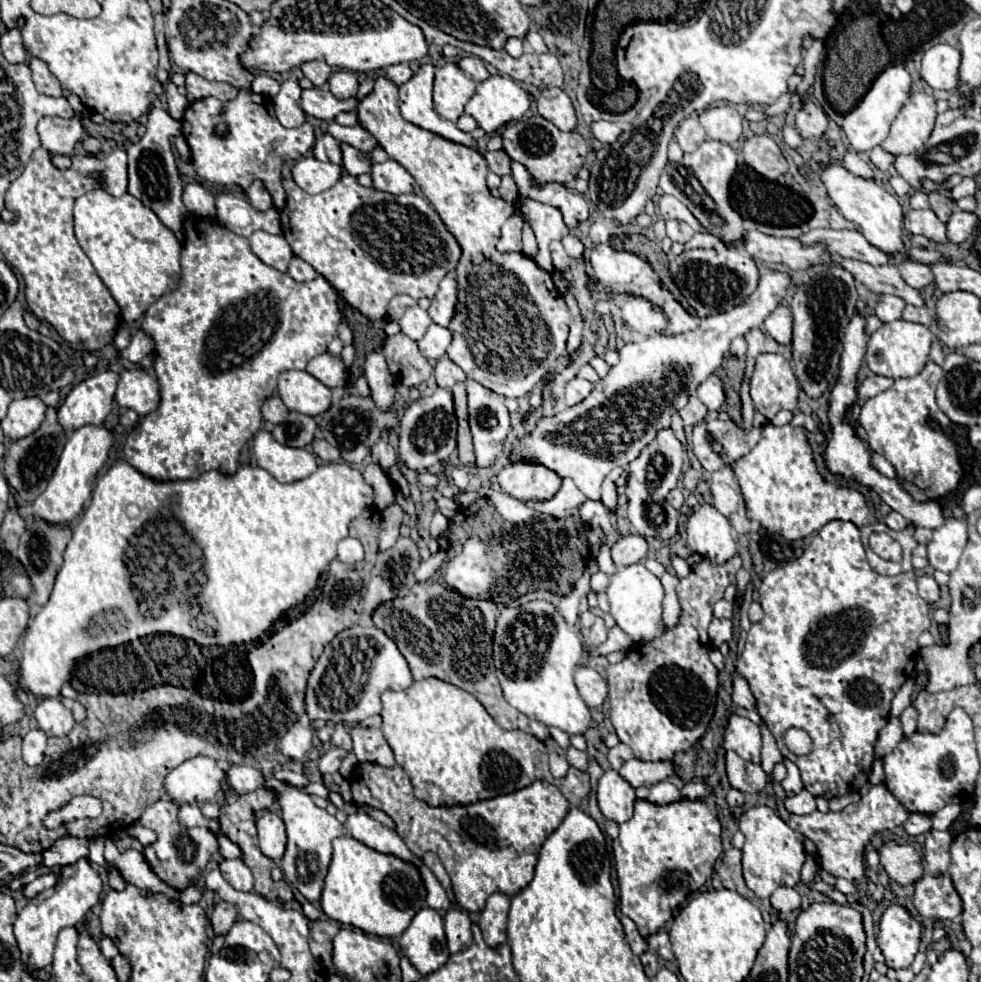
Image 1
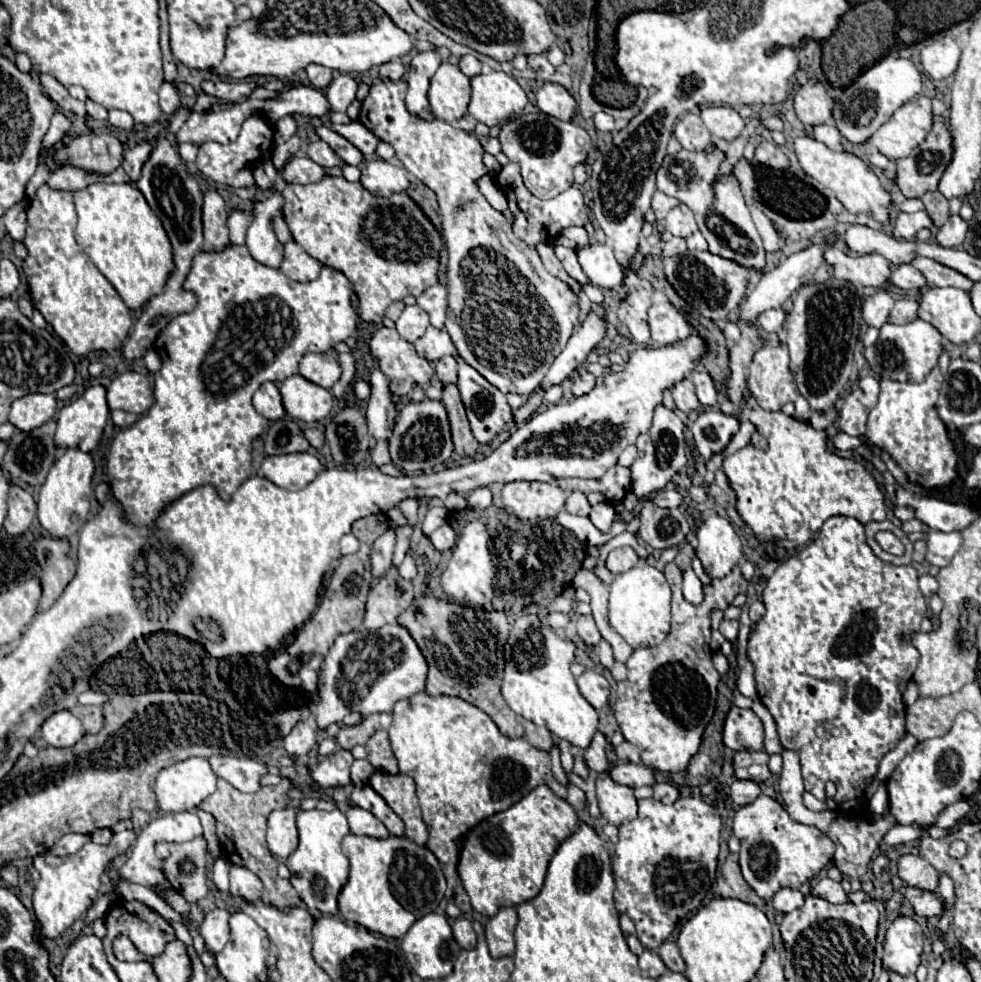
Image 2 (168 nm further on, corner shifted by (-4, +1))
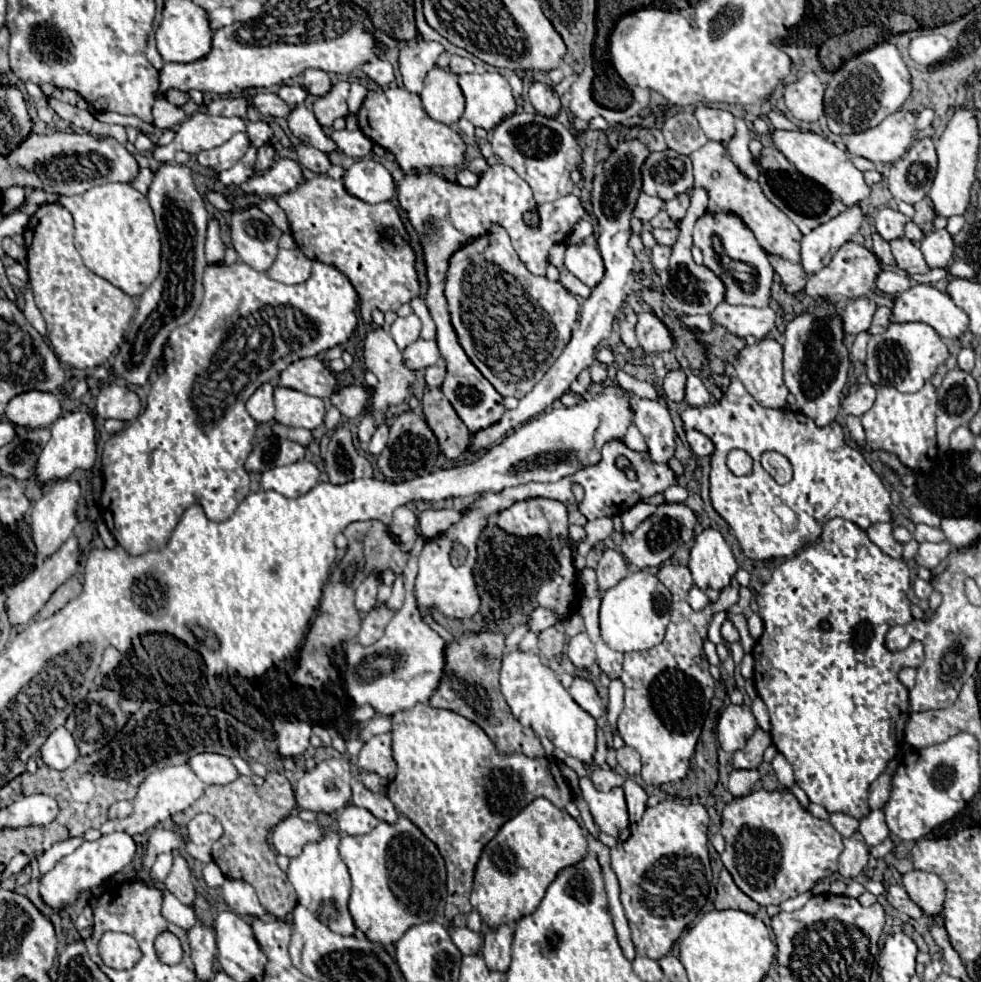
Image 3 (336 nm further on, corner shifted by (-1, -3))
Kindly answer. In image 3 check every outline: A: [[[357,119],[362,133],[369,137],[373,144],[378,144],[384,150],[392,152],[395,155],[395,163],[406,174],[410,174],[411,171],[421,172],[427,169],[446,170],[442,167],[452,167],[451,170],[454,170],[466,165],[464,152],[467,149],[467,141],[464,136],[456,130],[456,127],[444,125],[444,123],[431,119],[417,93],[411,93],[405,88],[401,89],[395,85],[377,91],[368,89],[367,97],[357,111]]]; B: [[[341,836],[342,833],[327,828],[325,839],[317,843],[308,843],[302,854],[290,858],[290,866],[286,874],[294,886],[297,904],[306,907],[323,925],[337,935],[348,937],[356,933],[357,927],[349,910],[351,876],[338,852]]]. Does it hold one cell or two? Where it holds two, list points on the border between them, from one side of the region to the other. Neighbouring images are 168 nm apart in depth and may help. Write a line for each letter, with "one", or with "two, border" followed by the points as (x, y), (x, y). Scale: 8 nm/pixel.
A: one
B: one

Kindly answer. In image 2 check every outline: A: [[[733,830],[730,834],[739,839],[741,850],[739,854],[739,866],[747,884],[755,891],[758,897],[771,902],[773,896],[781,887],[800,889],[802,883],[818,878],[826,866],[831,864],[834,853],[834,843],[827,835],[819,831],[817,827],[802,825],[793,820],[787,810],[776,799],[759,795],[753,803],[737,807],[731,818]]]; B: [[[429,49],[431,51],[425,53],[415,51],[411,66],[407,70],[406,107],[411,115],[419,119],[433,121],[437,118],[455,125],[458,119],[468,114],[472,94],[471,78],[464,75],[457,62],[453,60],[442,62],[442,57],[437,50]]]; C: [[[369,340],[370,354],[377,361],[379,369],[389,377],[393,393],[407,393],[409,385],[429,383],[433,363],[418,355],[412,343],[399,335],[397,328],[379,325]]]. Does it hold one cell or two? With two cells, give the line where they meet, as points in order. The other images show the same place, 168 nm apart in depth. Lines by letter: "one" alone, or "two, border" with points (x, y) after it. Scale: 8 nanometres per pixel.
A: one
B: two, border (441, 61), (430, 78), (427, 91), (428, 103), (436, 117)
C: one

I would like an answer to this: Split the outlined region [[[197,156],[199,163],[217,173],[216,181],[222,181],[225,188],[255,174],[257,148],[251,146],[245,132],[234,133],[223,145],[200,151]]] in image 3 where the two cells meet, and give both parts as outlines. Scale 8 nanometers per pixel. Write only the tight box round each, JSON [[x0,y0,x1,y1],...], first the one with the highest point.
[[197,132,250,173],[216,146,257,188]]

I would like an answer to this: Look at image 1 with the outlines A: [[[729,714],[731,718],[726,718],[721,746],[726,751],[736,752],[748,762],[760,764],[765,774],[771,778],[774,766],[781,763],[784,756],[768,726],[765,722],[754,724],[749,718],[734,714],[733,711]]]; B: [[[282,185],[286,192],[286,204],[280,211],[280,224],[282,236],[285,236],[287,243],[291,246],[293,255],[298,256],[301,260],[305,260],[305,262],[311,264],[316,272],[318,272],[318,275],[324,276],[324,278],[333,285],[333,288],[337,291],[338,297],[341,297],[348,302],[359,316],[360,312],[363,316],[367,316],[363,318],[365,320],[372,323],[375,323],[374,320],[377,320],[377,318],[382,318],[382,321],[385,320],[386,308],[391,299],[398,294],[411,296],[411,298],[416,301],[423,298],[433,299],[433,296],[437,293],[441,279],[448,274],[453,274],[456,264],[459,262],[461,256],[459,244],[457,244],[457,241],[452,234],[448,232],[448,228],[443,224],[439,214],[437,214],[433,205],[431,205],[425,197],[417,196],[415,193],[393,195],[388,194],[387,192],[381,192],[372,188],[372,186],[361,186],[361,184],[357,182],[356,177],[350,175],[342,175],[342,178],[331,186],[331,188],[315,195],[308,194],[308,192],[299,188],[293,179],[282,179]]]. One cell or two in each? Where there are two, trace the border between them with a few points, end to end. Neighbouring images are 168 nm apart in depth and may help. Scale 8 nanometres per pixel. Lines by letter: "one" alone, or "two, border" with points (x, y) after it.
A: two, border (760, 725), (761, 744), (760, 763)
B: one

